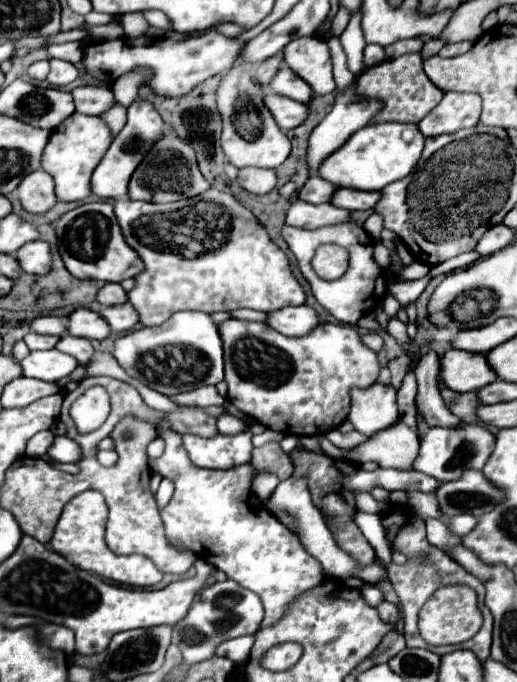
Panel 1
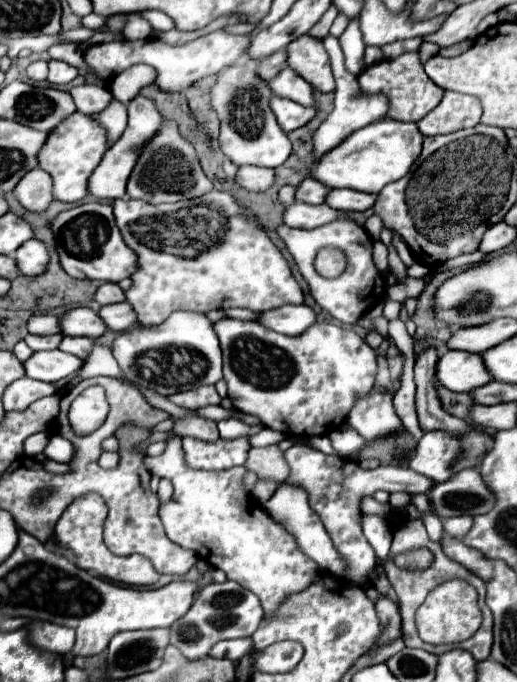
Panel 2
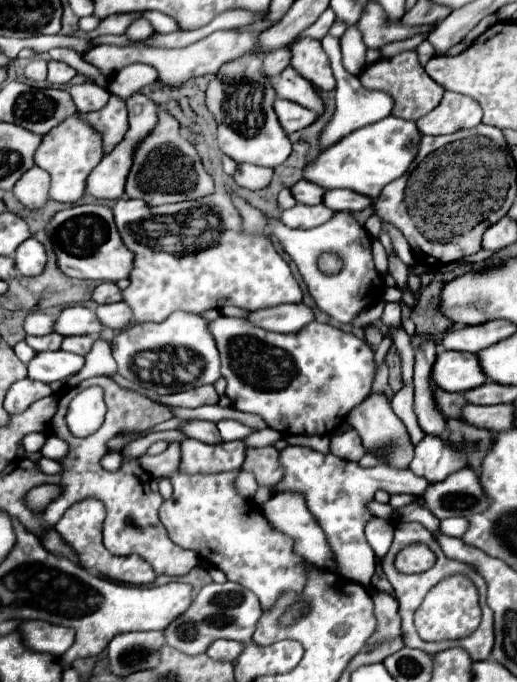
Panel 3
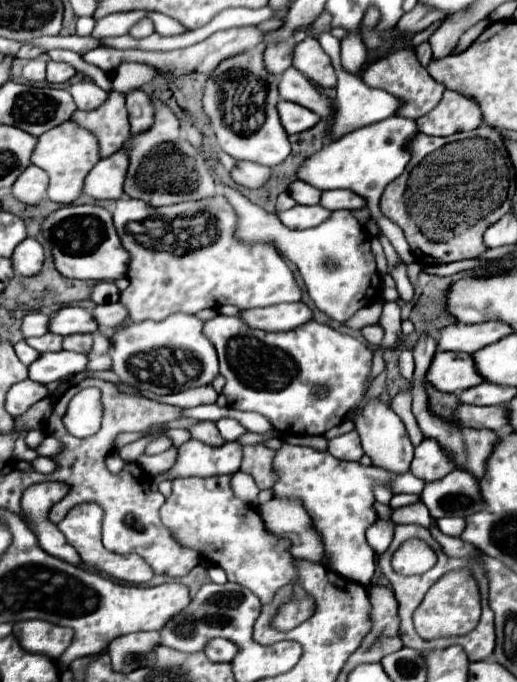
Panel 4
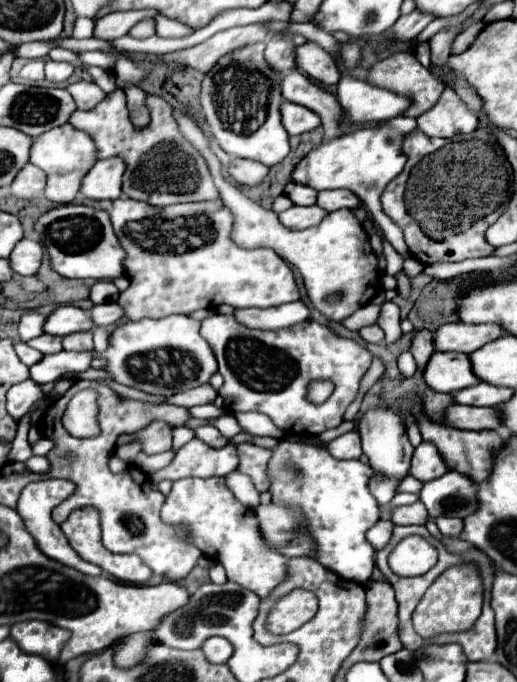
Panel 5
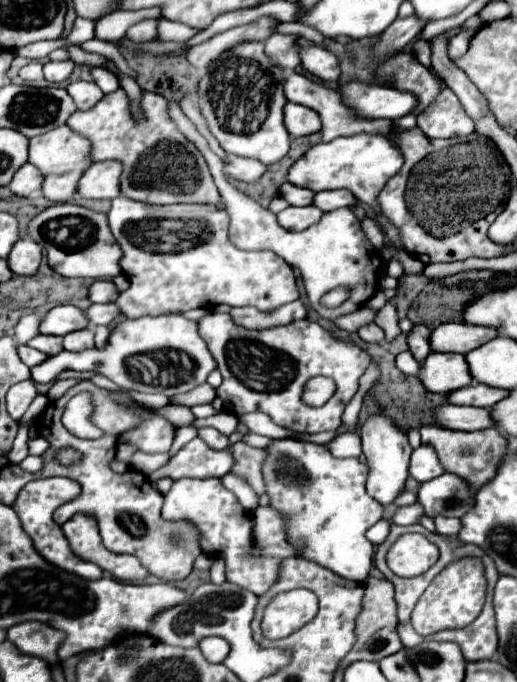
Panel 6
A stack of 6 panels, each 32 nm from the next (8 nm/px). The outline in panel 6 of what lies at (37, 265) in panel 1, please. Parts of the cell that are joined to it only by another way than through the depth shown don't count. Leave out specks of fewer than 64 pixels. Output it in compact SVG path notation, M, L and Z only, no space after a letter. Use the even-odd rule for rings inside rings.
M18 240L6 258L8 268L18 276L34 274L40 266L40 260L42 260L42 248L32 240Z

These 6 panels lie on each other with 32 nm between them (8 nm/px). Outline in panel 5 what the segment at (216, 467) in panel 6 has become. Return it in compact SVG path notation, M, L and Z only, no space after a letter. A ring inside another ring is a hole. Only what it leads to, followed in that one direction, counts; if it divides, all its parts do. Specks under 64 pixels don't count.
M192 438L186 446L182 446L170 466L154 472L152 482L160 480L180 480L180 478L210 478L210 476L226 476L238 466L238 456L234 444L228 444L220 450L206 446L202 440Z

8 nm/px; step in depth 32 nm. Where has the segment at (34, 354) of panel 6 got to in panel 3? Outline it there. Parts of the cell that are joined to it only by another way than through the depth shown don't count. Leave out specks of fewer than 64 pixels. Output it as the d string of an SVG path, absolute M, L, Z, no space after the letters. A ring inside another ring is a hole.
M22 340L22 342L18 342L16 346L14 346L14 352L16 352L16 356L24 362L24 364L28 364L34 356L36 356L36 352Z

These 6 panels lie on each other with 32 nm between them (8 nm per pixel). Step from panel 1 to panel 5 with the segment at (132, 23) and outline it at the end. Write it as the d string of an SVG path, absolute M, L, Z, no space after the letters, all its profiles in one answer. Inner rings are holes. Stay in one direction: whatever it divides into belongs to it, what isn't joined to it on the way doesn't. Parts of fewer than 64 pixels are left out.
M142 20L128 32L132 38L150 38L156 34L156 22L154 20Z

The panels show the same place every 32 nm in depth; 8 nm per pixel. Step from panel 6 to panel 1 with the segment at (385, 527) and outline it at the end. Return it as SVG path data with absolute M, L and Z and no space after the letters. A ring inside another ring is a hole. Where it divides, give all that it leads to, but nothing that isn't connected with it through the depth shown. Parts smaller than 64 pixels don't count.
M356 512L356 524L362 530L362 534L366 536L366 540L370 542L370 546L374 548L378 560L382 564L388 564L390 558L390 546L388 546L388 538L386 538L386 528L382 524L382 516L372 516L366 512Z

